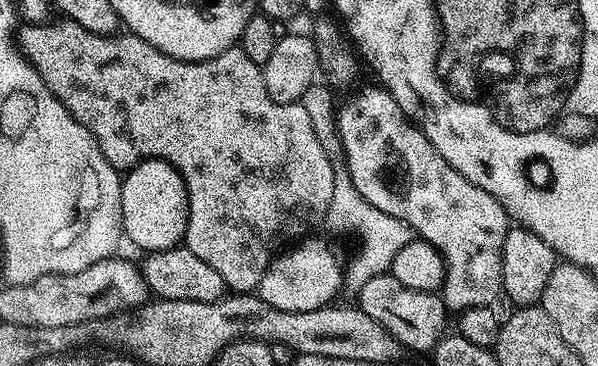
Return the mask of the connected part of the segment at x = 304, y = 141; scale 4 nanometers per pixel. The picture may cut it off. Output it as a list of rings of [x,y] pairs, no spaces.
[[[58,21],[43,24],[33,23],[24,26],[17,35],[17,42],[23,54],[35,66],[37,73],[45,81],[45,85],[49,85],[51,92],[62,101],[65,109],[69,109],[71,116],[81,125],[85,125],[85,129],[89,129],[89,133],[93,133],[105,161],[109,161],[109,165],[114,167],[116,171],[126,173],[131,168],[136,167],[140,159],[163,159],[167,163],[172,163],[183,178],[183,184],[187,187],[185,245],[193,253],[197,253],[197,257],[201,257],[201,261],[205,261],[205,265],[210,265],[212,269],[217,269],[217,273],[221,273],[224,288],[235,293],[254,292],[277,253],[282,252],[288,245],[302,240],[308,233],[314,232],[311,230],[319,222],[322,224],[326,220],[327,210],[333,199],[337,168],[331,164],[332,156],[328,154],[322,147],[321,141],[318,140],[309,113],[301,105],[284,105],[273,101],[273,97],[269,97],[269,89],[265,89],[262,66],[249,61],[249,57],[245,57],[245,53],[237,45],[212,59],[186,63],[161,53],[153,45],[149,45],[149,41],[130,33],[94,35],[89,33],[89,29],[76,23],[59,22],[63,23],[58,23]]]

